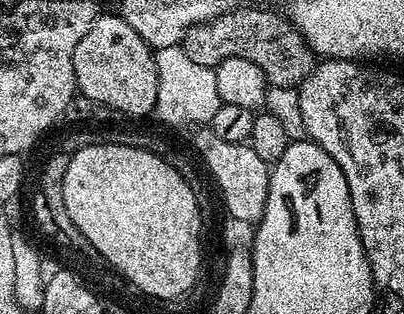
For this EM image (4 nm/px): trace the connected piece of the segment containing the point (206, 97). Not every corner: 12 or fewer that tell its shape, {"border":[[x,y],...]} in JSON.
{"border":[[181,45],[156,50],[155,117],[212,122],[221,96],[215,68]]}

